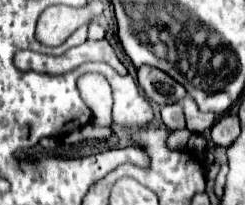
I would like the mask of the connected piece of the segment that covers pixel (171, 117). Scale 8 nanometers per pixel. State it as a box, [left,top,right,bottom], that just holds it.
[161,104,185,130]

